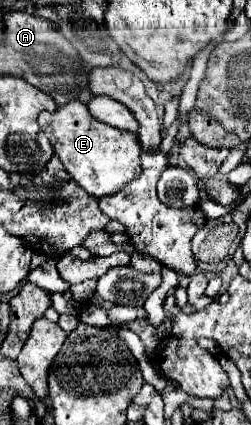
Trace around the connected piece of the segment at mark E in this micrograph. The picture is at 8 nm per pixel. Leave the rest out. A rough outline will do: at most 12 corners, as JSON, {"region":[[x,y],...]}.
{"region":[[79,100],[39,126],[71,178],[107,196],[141,174],[137,134]]}

